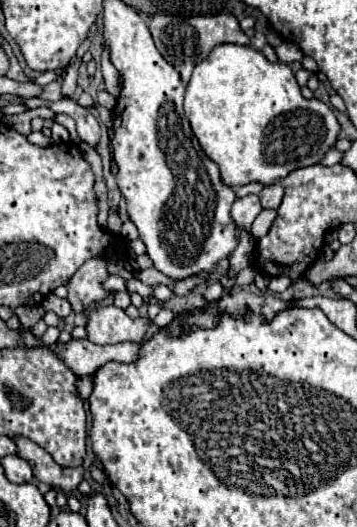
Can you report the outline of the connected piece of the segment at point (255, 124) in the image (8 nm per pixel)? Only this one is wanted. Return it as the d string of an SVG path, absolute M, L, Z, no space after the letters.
M218 44L208 58L194 68L186 86L184 112L204 154L216 162L220 178L226 186L244 186L250 182L272 184L296 168L318 164L324 154L334 148L340 134L336 114L322 100L306 100L302 96L288 64L268 62L260 50L238 44Z

